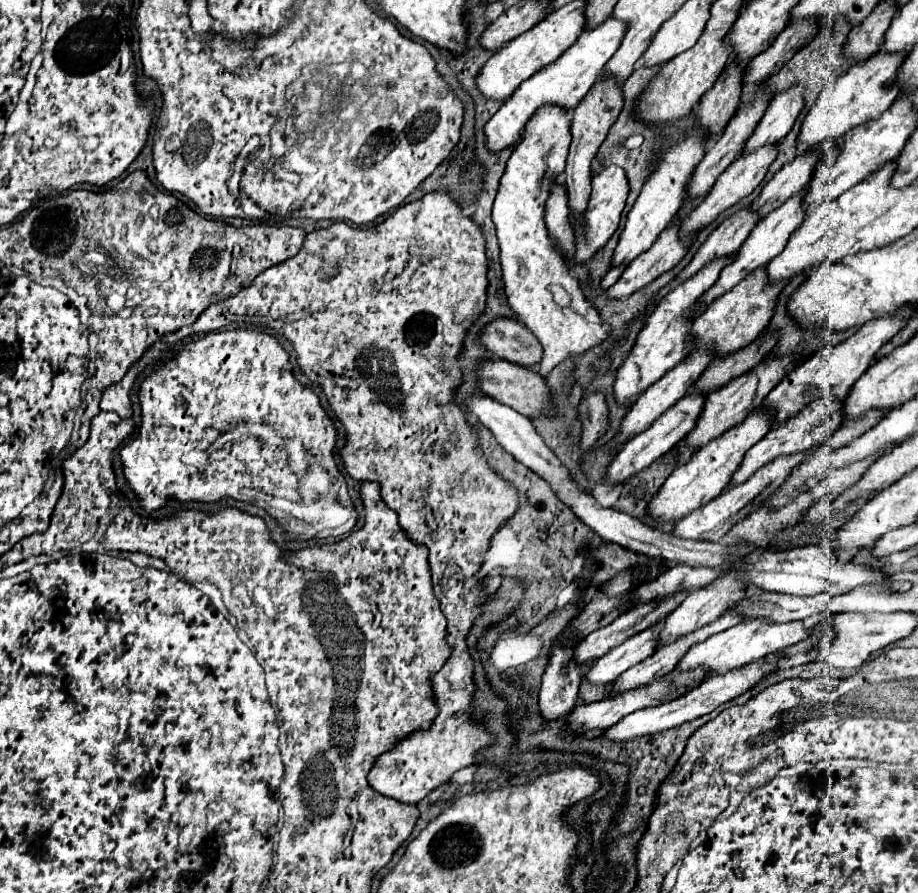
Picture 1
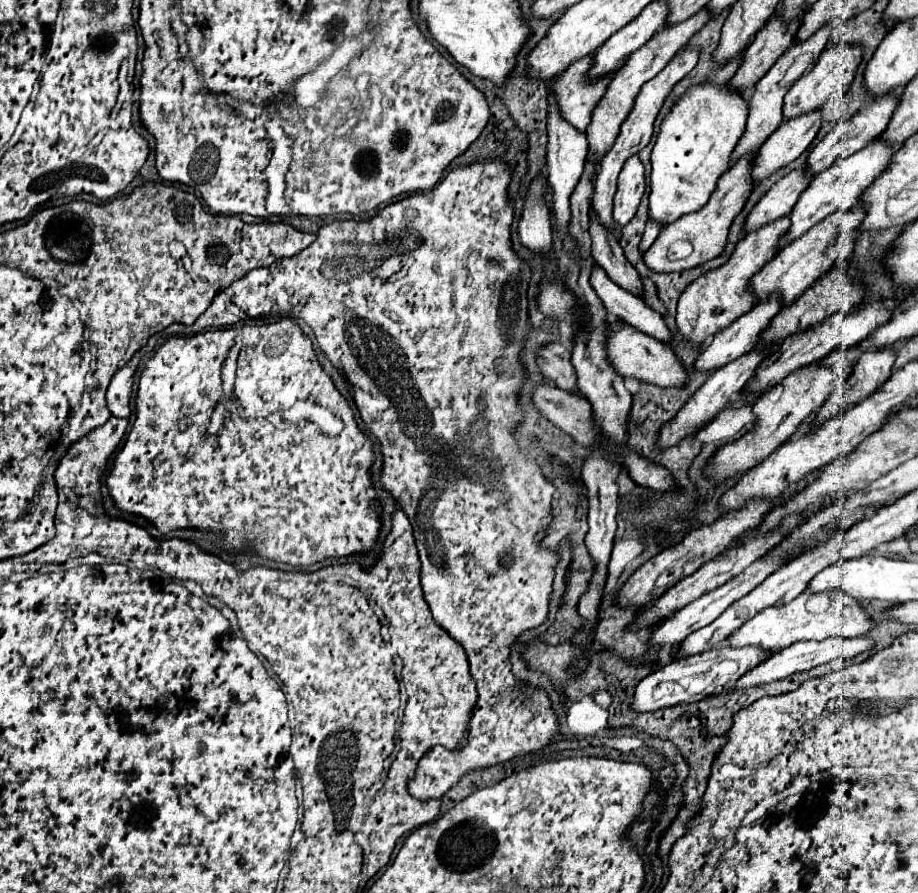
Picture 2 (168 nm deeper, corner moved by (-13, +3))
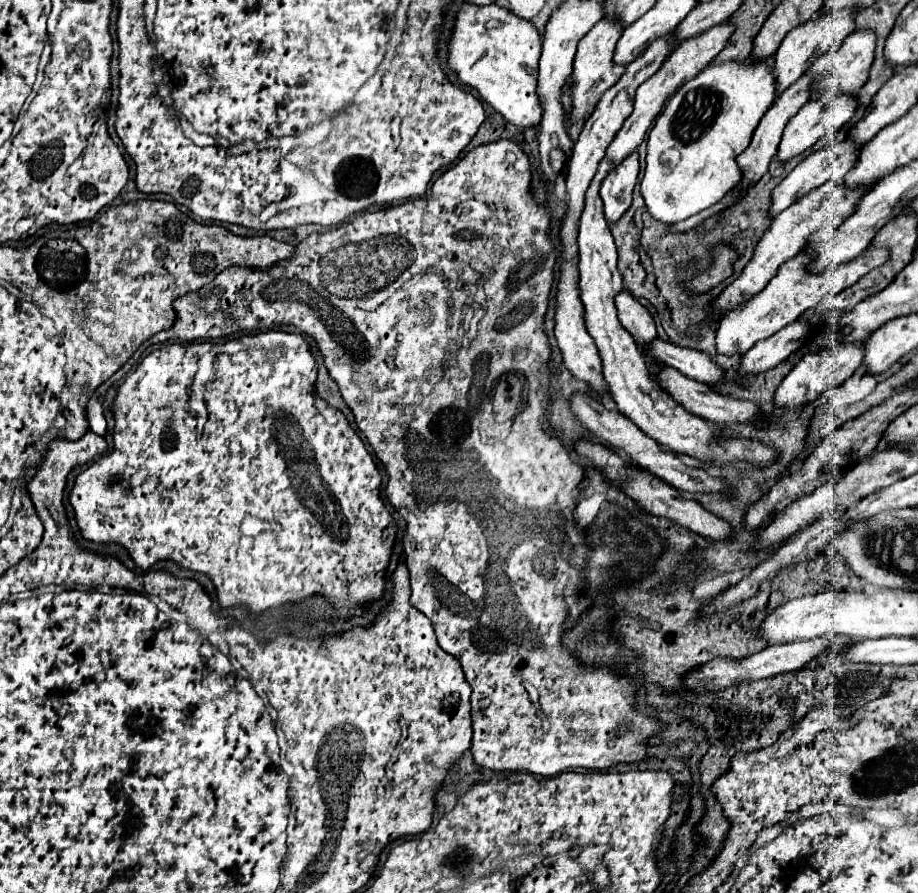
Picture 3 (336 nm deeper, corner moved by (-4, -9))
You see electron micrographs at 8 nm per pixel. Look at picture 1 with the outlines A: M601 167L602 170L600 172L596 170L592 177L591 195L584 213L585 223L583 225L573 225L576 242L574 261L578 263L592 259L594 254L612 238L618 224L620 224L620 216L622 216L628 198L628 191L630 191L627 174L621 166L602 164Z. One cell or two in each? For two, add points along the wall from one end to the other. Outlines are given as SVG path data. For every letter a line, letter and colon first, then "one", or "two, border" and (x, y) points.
A: one

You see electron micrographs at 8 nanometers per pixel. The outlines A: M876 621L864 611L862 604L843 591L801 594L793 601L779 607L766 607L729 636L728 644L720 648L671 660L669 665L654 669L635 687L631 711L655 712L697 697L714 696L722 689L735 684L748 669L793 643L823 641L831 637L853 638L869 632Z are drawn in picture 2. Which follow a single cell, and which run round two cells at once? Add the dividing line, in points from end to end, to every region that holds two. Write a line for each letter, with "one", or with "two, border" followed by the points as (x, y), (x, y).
A: two, border (728, 644), (733, 647), (759, 646), (770, 653)

